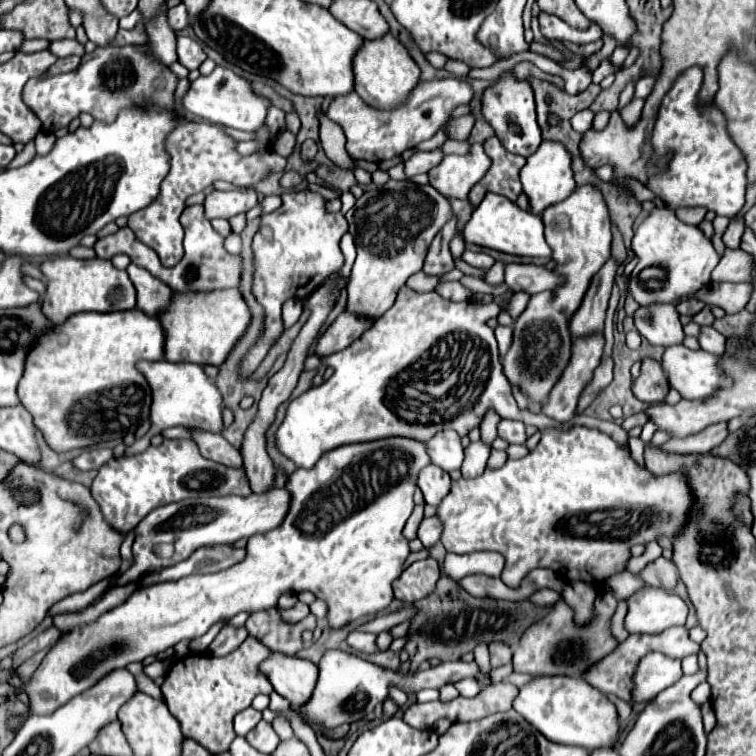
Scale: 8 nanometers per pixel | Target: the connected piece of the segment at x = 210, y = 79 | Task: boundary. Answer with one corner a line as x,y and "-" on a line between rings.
217,66
209,76
199,76
195,82
191,82
191,90
181,100
181,104
187,112
207,122
229,126
235,130
245,130
245,132
259,130
265,124
265,116
271,106
271,102
265,96
257,94
251,88
251,82
247,82
245,78
237,76
233,70
223,66

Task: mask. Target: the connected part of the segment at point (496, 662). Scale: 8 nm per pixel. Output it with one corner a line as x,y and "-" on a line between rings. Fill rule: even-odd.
491,642
489,656
491,656
491,666
499,668
499,666
511,662
511,648
505,642

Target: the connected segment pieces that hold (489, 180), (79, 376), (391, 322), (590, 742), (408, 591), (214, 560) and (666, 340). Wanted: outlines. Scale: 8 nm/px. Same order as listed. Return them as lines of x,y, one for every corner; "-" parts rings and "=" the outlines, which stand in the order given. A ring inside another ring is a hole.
491,136
483,144
485,154
491,158
491,166
469,192
469,202
477,206
487,192
495,192
501,196
507,196
511,202
517,200
521,194
521,182
519,182
519,170
525,166
527,158
519,154
511,154
503,148
497,136
=
133,308
127,312
79,312
67,322
47,328
35,338
25,358
23,378
17,386
21,404
33,416
35,428
43,434
45,442
55,452
69,452
85,448
101,440
117,440
127,432
135,432
143,420
149,418
151,390
145,376
137,372
137,360
163,358
163,330
157,318
=
403,286
403,288
399,290
399,294
397,294
395,304
393,304
379,320
375,320
375,322
371,324
371,328
367,328
367,330
361,334
361,338
357,338
351,346
347,346
345,350
341,350
337,352
337,354
331,354
329,358
319,358
316,354
307,356
303,371
317,369
324,365
333,366
335,372
333,372
333,376
331,376
327,382
323,382
321,386
315,386
315,388
307,390
305,394
301,394
299,398
295,398
295,400
289,404
287,416
285,416
283,424
281,424
281,428
277,430
277,446
279,446
279,450
281,450
287,458
291,458
299,468
313,468
313,466
317,464
317,460
321,458
321,454
325,454
325,452
329,452
329,450
333,450
333,448
337,448
337,446
343,446
343,444
371,442
371,440
381,440
381,438
391,438
391,436
405,436
405,438
413,438
413,440
419,440
419,442
427,442
429,438
433,438
435,432
445,430
445,428
453,428
459,436
467,436
473,428
481,426
483,416
487,414
487,410
495,410
501,418
525,420
525,414
527,414
527,412
521,412
521,410
517,408
517,404
515,404
515,398
513,398
513,394
511,394
511,386
509,386
507,378
503,376
503,368
501,368
501,364
499,364
499,350
497,350
495,334
493,334
493,330
487,326
487,320
489,320
489,318
497,318
497,314
499,314
499,308
497,308
497,304
493,304
493,302
491,302
491,304
477,304
475,300
451,302
451,300
441,298
437,292
417,294
417,292
413,292
409,286
-
433,346
435,346
435,360
455,360
455,362
457,362
447,380
439,380
439,382
431,380
431,378
427,376
427,374
431,374
431,372
425,372
425,370
427,370
425,362
421,362
419,372
405,372
411,364
415,364
417,360
421,360
423,354
429,352
=
541,676
525,684
513,708
533,724
547,740
557,744
581,746
589,752
599,748
615,748
619,738
619,716
615,704
597,688
587,684
583,678
571,676
=
435,558
417,560
401,574
401,578
393,582
395,598
407,604
417,602
435,590
437,580
439,580
439,562
=
209,546
209,548
199,548
195,550
193,556
189,556
189,560
165,568
161,572
155,574
147,574
143,576
143,586
153,584
153,582
161,582
161,580
177,580
189,574
211,574
211,572
221,572
225,568
229,568
231,564
237,564
245,558
245,550
243,548
231,548
231,546
=
653,304
635,312
635,326
649,344
673,346
681,344
685,334
679,322
679,314
673,304

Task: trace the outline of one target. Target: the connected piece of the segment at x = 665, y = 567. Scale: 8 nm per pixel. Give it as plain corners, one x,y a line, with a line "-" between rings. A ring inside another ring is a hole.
663,556
647,564
639,576
645,580
645,584
663,590
673,590
677,584
677,568
673,562
665,560

